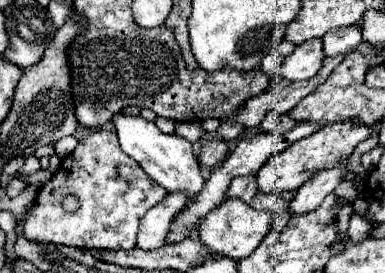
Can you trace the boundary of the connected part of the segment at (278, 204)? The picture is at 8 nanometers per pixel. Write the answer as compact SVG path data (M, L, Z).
M259 192L253 200L251 200L251 208L255 210L269 210L275 220L273 224L287 224L289 222L289 214L287 214L287 204L291 202L293 194L291 192L283 192L283 194L263 194Z

